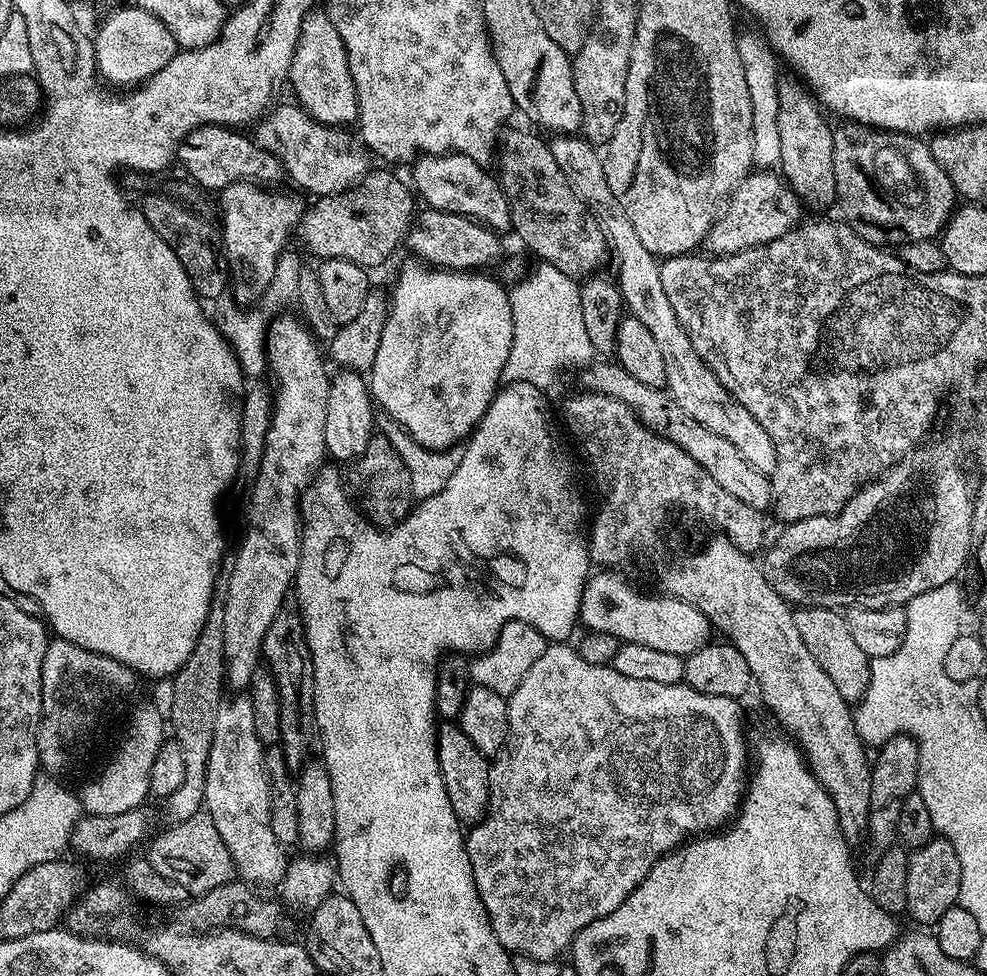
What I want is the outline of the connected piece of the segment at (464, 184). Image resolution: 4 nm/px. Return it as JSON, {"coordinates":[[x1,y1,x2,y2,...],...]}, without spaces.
{"coordinates":[[449,152,447,156,421,154,416,157,411,168,411,183,427,207,470,216,497,234,504,234,504,231,507,233,511,229,510,206,504,191,500,189,499,179,495,175,487,176,484,173,487,172,485,165,479,164,474,158,463,156,460,152]]}

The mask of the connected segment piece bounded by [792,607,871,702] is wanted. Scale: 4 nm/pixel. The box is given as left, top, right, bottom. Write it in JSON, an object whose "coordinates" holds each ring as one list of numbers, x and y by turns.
{"coordinates":[[797,607,792,613,794,626,798,626,798,634,802,634,802,642,806,642,806,650,810,650,810,658,822,666,824,673,829,676,830,682,838,689,838,694,849,702,859,702,866,694,867,686,870,684,871,659,854,642,850,635,850,626,847,619,834,608,802,608]]}

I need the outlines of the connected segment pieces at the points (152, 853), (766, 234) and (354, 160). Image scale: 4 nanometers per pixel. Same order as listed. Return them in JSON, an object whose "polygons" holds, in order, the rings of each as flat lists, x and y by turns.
{"polygons":[[[201,810,194,814,194,818,186,818,186,822,178,822,165,829,165,832,160,832,157,836,155,833,151,837,146,852,150,866,154,866,154,870,158,870,162,878,170,878,170,882,186,886,192,896,200,896,204,892,214,890,214,886,222,886,227,880,233,879,230,851,206,811]],[[753,170,732,189,723,205,724,213,712,221,712,228,702,237,703,251,715,256,732,255,742,250,774,242,801,223,802,201,775,171]],[[295,102,279,104,255,125,254,139,261,148,279,158,287,179,292,179,298,187,305,188,300,190,313,192,313,197,316,198,336,196,347,188,353,188,368,175,369,153,353,133,352,137,348,130,317,123]]]}

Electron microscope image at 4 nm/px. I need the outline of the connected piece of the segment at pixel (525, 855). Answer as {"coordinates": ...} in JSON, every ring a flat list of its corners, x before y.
{"coordinates":[[564,642,549,643,542,658,530,666,521,684,507,697,508,737,504,748,491,761,488,769,488,813,466,832,466,847,476,889,498,942,502,942,508,952,520,953,535,960,556,960,563,952,565,955,571,949,573,938,590,926,590,922,618,910,621,902,642,883,646,874,650,874,661,856,675,852,681,844,693,838,723,829,739,813,740,801,746,791,746,769,750,764,750,748,744,745,744,720,740,717,736,700,714,694,698,694,698,690,683,682,667,684,626,678,626,674,618,674,618,670,611,666,586,663,575,647,568,646]]}

